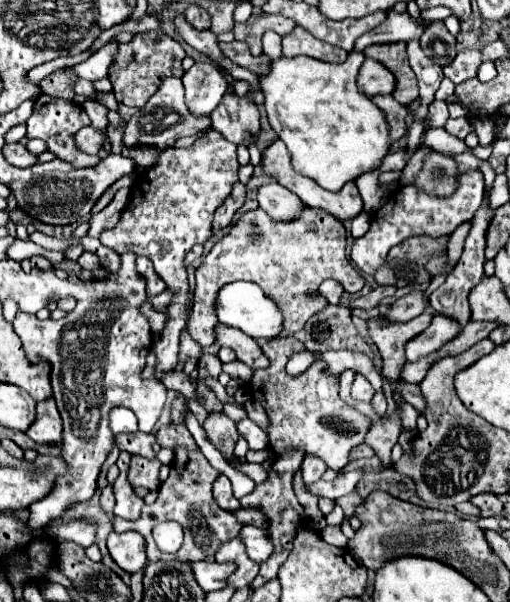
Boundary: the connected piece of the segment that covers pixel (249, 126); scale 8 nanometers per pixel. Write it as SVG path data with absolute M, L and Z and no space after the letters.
M224 95L212 111L212 127L236 145L254 145L260 133L260 111L248 95Z

